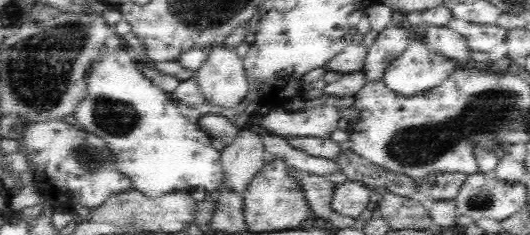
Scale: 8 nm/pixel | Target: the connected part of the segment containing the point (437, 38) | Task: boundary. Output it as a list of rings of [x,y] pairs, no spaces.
[[[429,25],[424,30],[424,42],[433,52],[440,53],[453,61],[469,59],[469,48],[465,39],[450,28]]]

